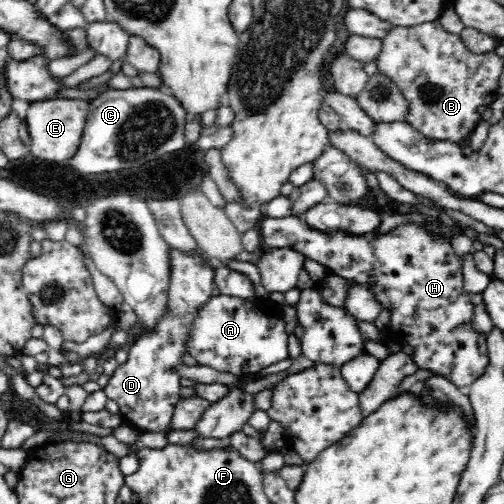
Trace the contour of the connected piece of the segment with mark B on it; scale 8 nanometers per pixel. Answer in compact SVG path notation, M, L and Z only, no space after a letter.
M439 19L418 23L414 26L390 26L382 38L378 56L374 58L378 74L394 82L407 102L404 122L422 134L430 142L450 142L456 144L471 136L472 131L482 121L484 112L491 107L498 96L502 57L496 51L476 54L466 48L459 34L452 33L442 26Z

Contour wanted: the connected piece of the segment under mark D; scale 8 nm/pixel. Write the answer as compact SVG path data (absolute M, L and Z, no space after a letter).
M168 247L170 257L169 310L168 316L157 324L157 332L147 331L133 343L128 351L128 360L119 365L110 376L107 385L102 388L108 398L115 400L119 406L120 415L136 430L151 432L166 432L174 404L180 399L180 375L172 369L183 364L186 349L182 348L190 329L190 314L198 310L212 297L214 284L214 267L203 251L180 250Z

